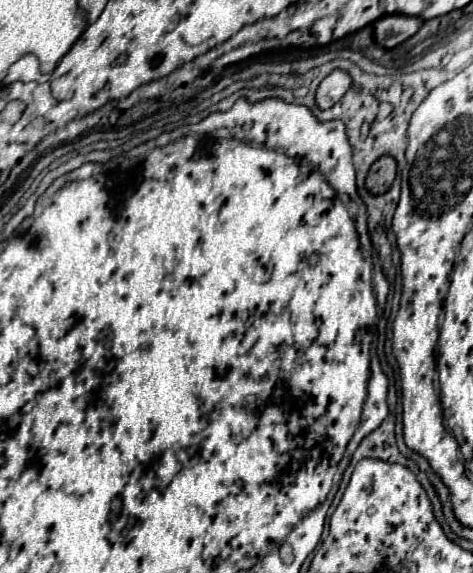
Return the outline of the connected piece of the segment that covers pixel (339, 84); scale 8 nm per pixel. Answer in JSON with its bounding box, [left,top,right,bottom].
[315,69,351,109]

